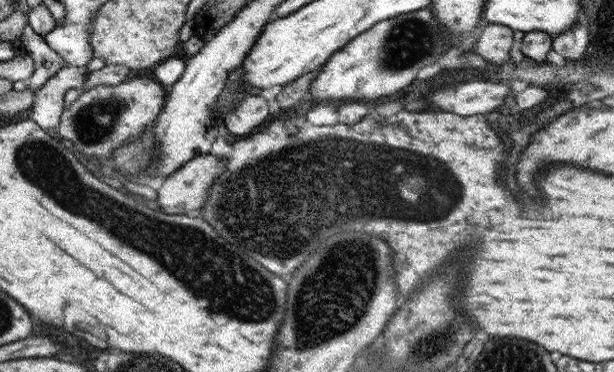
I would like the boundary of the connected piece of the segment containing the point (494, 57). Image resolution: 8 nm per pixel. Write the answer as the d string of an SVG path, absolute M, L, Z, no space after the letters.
M487 24L473 50L489 65L502 65L510 59L513 29L506 25Z

